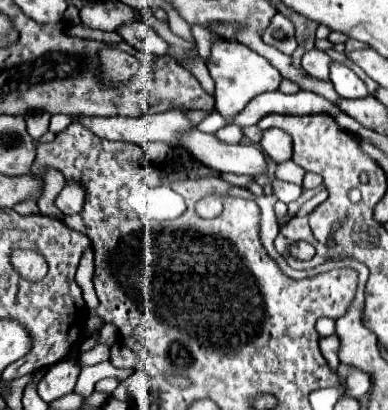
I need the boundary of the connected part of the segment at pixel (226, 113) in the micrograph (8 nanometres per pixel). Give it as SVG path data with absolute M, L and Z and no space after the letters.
M217 40L211 48L211 56L207 60L207 68L211 72L211 78L215 80L215 110L223 114L225 124L233 124L233 118L259 94L277 90L281 82L281 74L277 68L269 64L263 56L247 48L239 42L229 40Z

